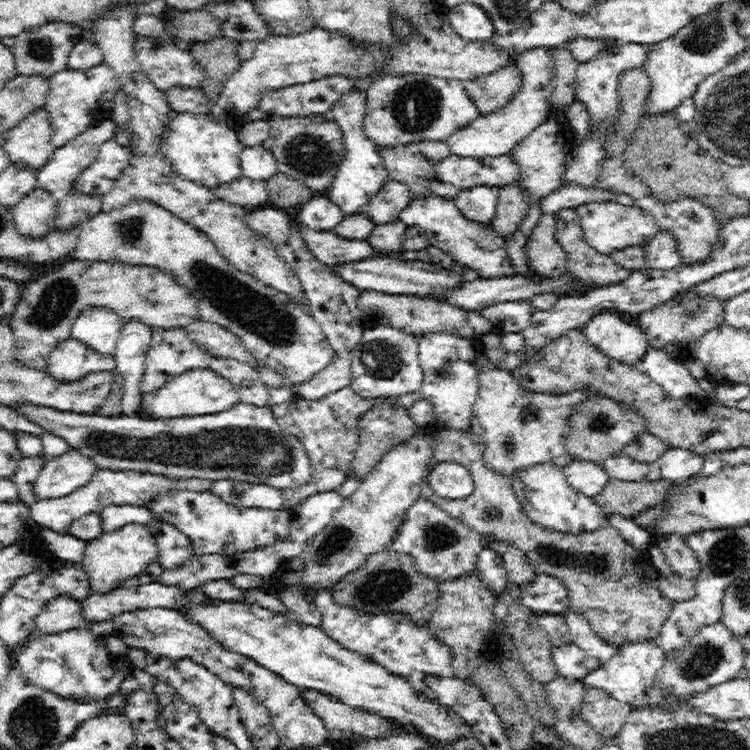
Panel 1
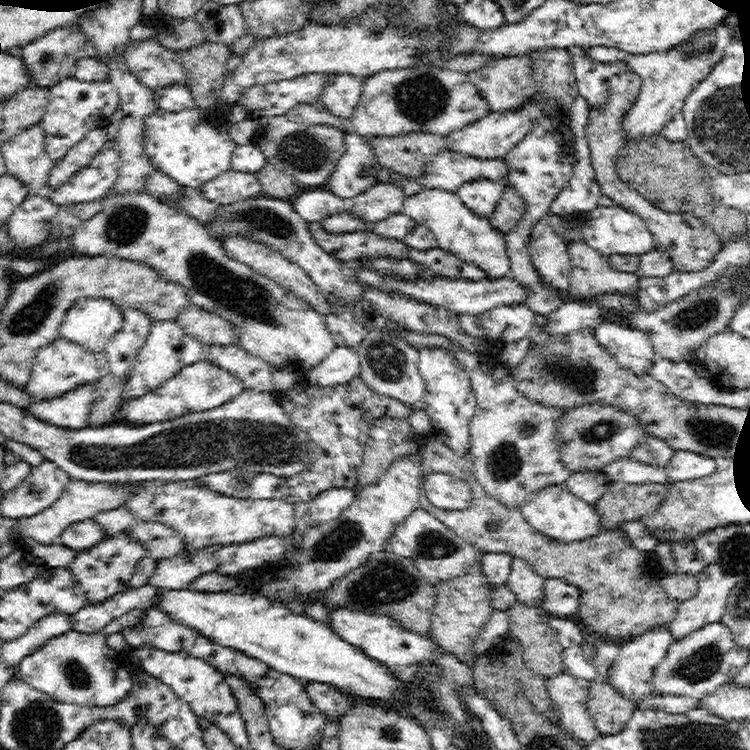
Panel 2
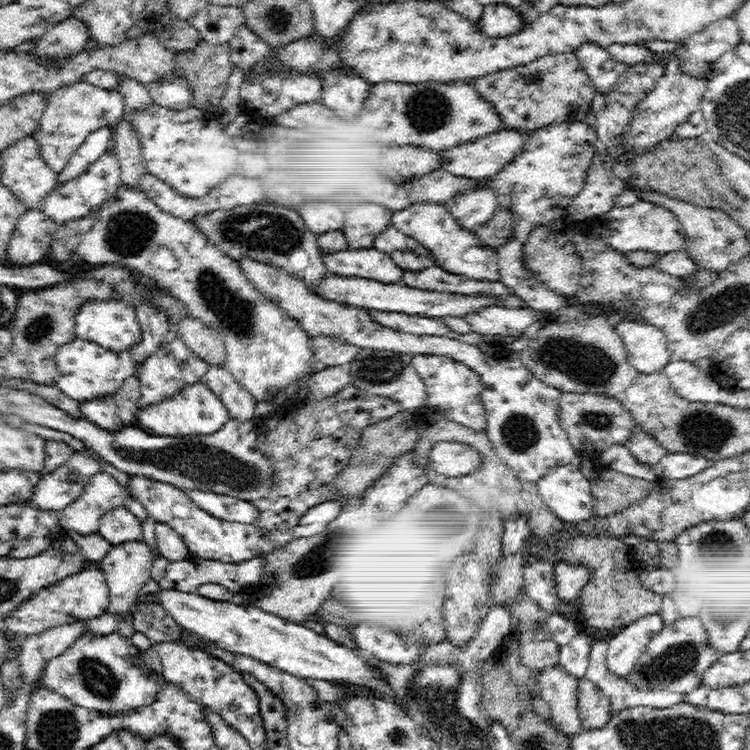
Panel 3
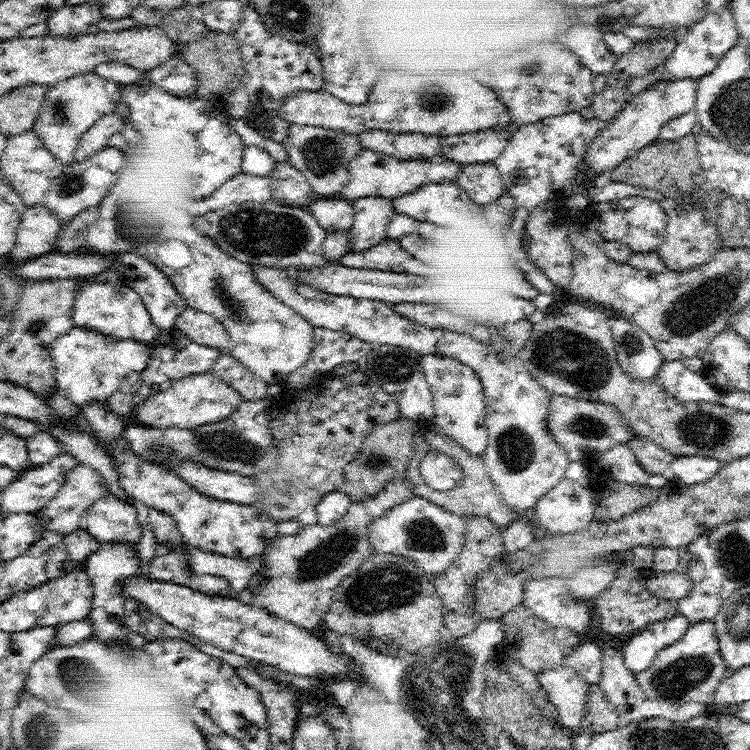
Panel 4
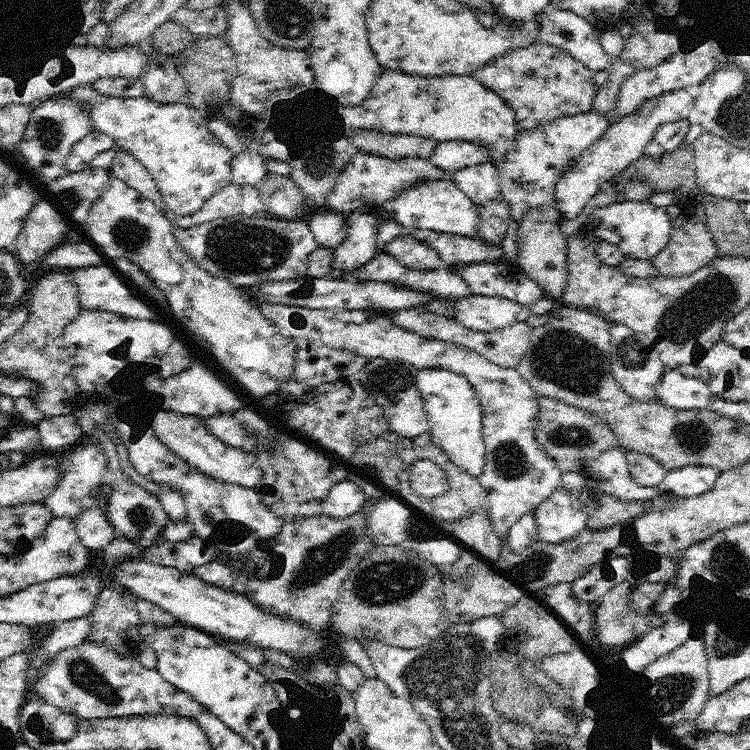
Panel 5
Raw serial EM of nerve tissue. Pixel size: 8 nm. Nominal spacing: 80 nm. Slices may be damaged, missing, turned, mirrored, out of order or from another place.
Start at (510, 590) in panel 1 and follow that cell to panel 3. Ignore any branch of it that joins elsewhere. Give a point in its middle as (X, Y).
(571, 581)

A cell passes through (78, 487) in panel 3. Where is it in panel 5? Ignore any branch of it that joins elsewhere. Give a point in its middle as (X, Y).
(37, 480)

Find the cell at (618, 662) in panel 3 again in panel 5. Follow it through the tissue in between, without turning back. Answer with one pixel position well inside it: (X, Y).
(662, 641)

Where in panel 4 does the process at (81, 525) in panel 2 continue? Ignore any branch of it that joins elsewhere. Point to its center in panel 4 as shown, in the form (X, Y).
(112, 521)

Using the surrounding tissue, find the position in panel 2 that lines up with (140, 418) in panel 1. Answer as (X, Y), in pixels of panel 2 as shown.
(126, 424)

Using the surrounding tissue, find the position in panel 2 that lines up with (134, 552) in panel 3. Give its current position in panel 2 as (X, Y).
(110, 555)

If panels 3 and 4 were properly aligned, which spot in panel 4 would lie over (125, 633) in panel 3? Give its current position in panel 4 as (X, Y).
(110, 632)

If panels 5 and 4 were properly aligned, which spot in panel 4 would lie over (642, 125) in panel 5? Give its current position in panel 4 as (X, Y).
(645, 121)

